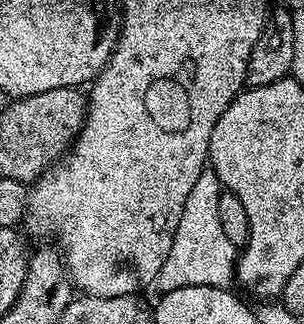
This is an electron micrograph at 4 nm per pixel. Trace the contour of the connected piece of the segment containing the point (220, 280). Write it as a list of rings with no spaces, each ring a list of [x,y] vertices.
[[[212,168],[204,170],[199,180],[195,180],[195,188],[191,188],[187,204],[183,204],[183,216],[179,216],[179,228],[175,228],[171,252],[167,252],[163,268],[159,268],[155,286],[161,294],[175,292],[175,288],[192,286],[228,287],[234,281],[239,247],[227,240],[219,221],[219,196],[222,189]]]

